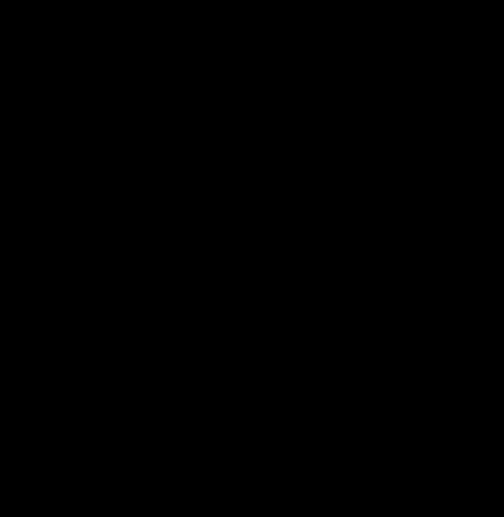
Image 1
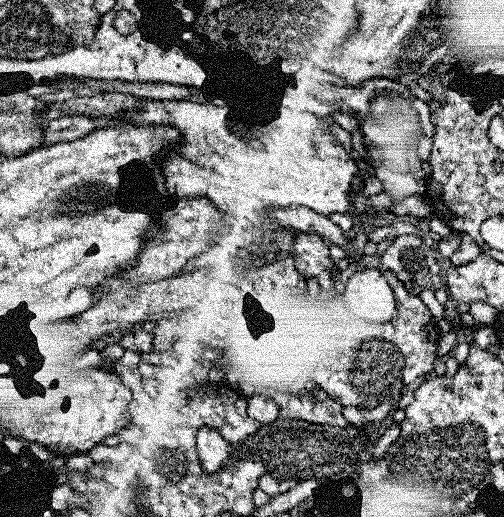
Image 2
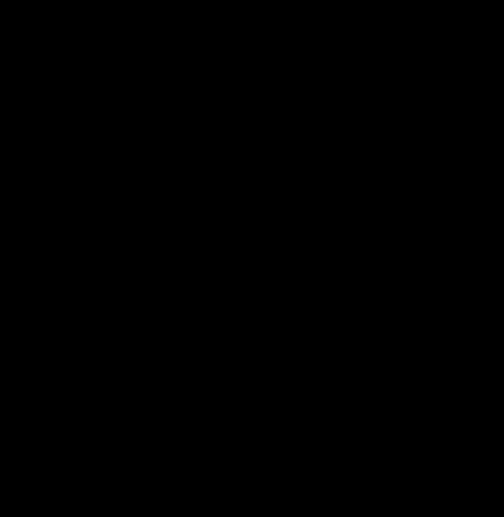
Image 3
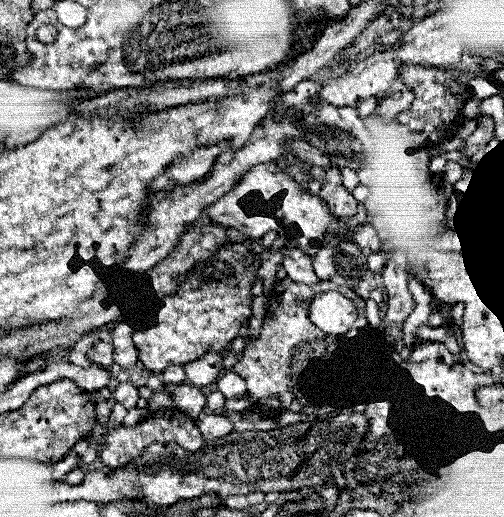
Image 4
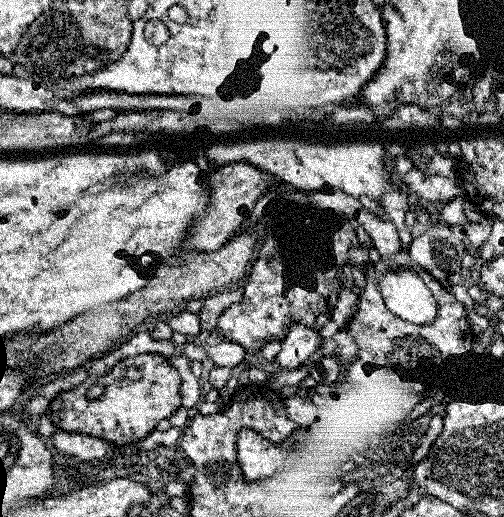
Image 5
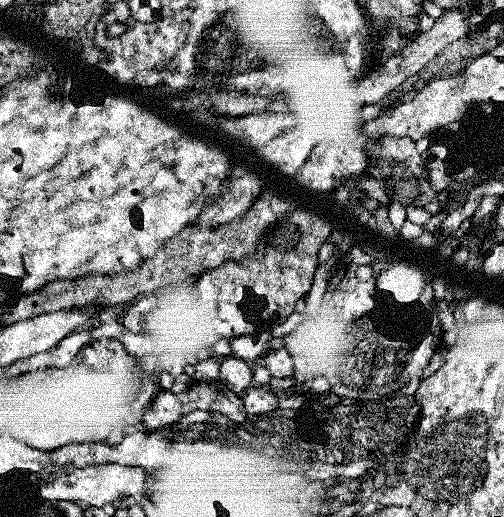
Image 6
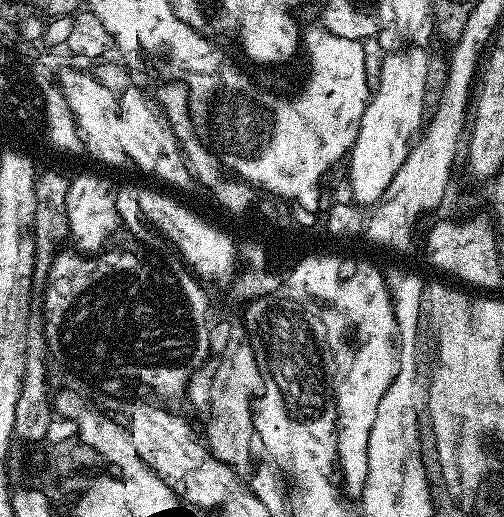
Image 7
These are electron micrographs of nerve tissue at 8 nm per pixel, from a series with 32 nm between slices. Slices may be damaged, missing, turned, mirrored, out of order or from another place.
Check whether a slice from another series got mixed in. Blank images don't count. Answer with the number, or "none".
7

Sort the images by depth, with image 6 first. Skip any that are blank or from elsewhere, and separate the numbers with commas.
6, 4, 5, 2

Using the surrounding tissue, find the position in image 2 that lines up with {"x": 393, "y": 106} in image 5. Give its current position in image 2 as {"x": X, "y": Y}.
{"x": 368, "y": 74}

